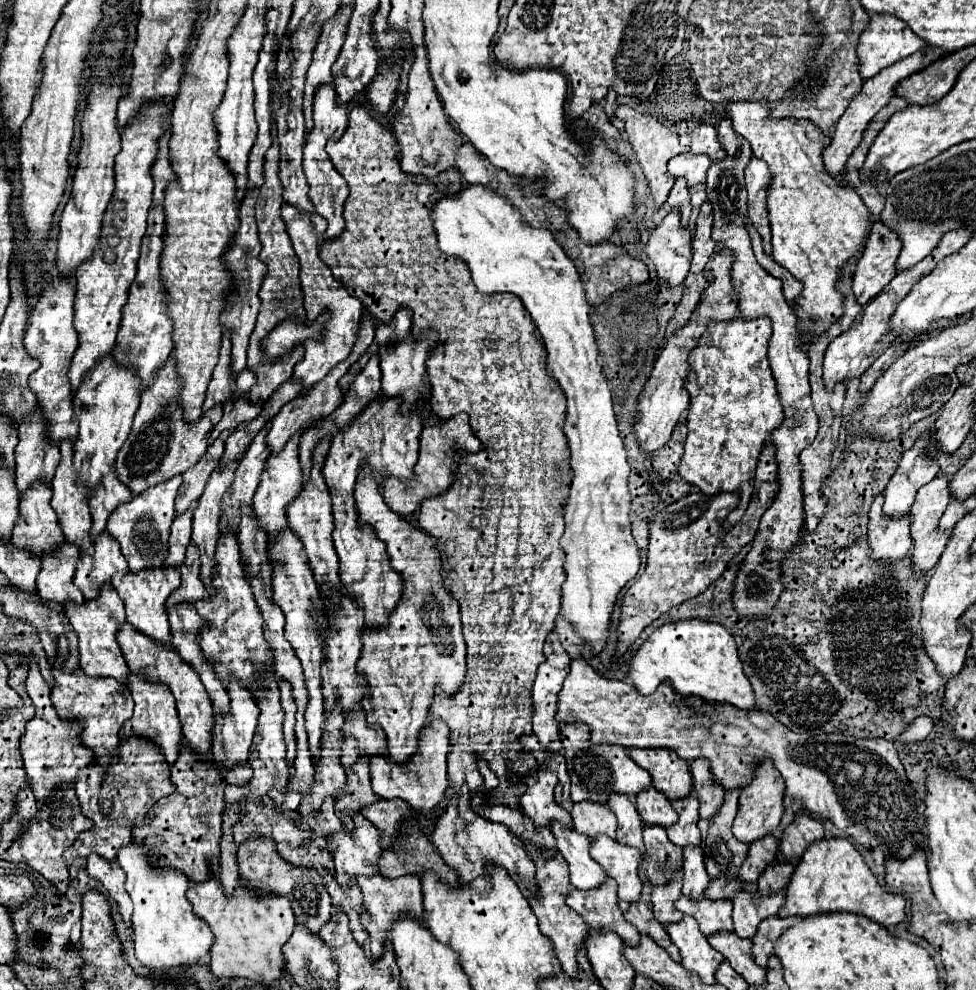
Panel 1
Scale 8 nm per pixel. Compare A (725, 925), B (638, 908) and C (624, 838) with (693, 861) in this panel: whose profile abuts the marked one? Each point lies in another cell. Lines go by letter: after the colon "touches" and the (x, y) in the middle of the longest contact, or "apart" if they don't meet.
A: touches (693, 898)
B: apart
C: apart

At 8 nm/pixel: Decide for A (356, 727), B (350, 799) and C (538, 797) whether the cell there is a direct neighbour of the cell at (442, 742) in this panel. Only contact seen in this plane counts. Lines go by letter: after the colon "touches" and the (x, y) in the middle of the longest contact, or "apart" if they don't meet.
A: touches (378, 755)
B: touches (370, 780)
C: apart

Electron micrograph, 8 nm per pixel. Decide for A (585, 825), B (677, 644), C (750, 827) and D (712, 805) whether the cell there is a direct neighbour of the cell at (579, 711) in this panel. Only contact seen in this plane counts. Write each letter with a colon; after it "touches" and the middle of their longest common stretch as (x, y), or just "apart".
A: apart
B: touches (657, 686)
C: touches (776, 770)
D: touches (710, 771)

